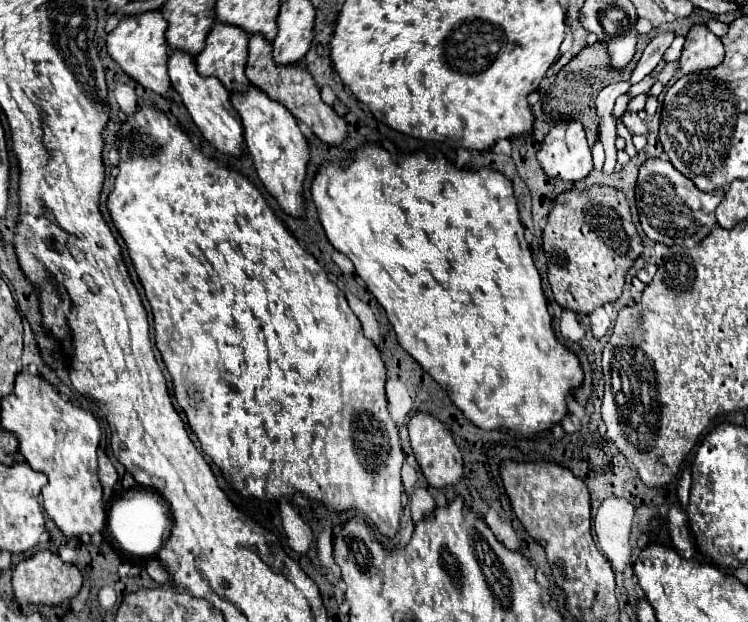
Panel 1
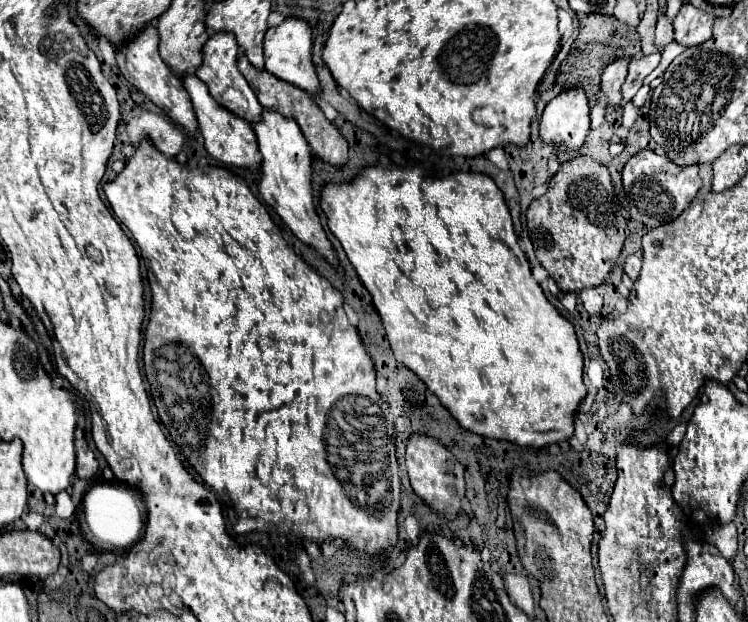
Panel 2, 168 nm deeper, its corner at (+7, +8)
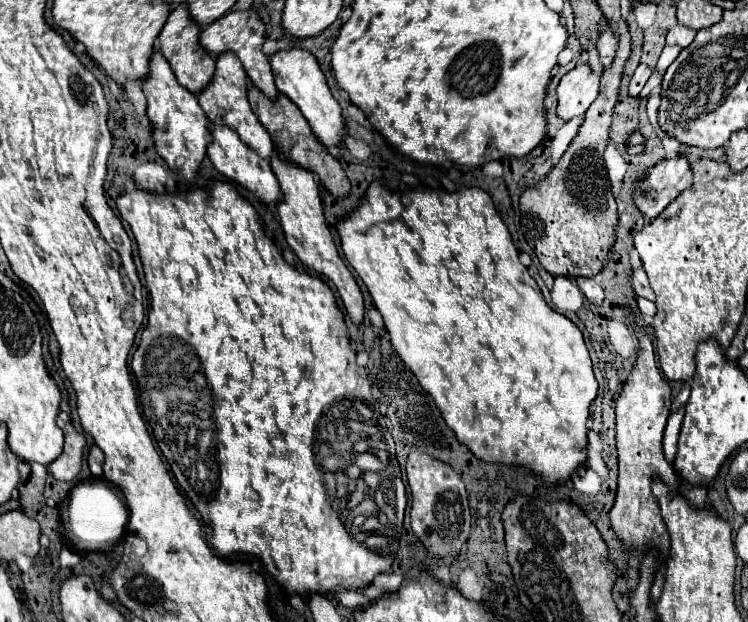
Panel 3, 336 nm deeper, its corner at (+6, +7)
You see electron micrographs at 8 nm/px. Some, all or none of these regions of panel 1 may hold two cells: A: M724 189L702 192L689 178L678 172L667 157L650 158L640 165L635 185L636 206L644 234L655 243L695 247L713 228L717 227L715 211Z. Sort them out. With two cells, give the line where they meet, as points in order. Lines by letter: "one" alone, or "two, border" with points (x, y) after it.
A: one

